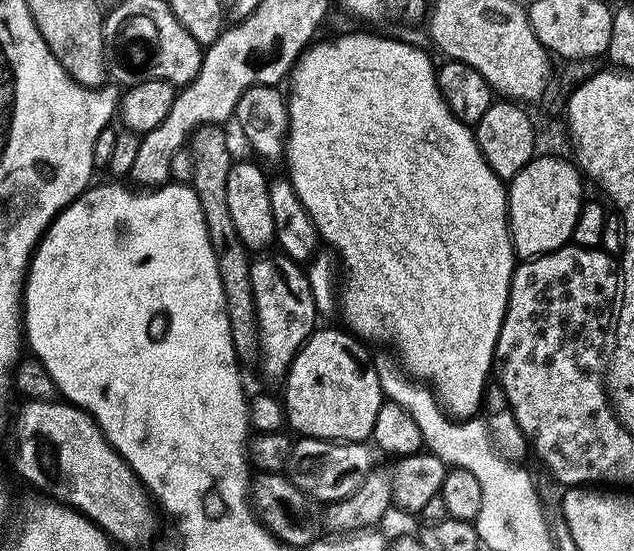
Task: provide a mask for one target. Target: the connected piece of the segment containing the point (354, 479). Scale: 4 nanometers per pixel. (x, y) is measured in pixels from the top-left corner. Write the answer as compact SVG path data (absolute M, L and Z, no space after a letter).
M301 437L294 455L294 481L302 492L308 494L313 503L335 504L352 498L364 487L368 477L377 469L375 457L377 458L377 455L373 447L363 442L323 442L321 438Z

